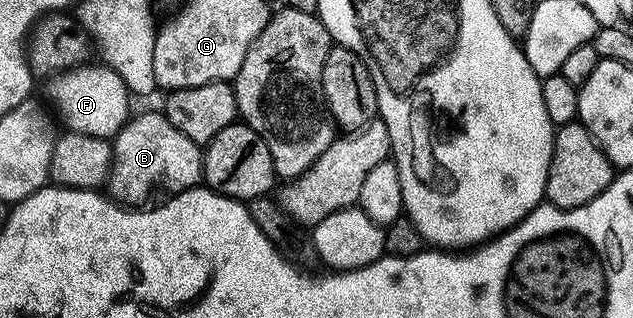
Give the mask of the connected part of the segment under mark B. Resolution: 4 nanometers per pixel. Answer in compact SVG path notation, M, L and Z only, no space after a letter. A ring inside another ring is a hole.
M165 113L138 114L112 138L114 159L108 179L108 194L115 202L138 208L153 190L170 190L171 195L194 190L202 182L203 147L188 140L180 128L172 128Z

